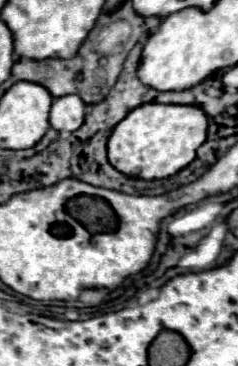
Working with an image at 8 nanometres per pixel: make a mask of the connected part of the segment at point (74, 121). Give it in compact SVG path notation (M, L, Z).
M61 96L53 100L49 112L49 124L57 132L61 130L75 132L77 128L81 128L83 116L85 116L85 104L79 96Z

